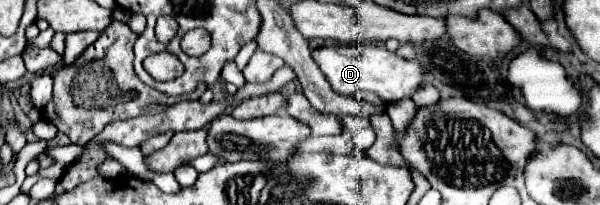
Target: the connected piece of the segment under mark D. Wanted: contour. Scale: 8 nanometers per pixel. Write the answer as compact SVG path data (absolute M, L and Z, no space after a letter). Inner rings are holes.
M325 45L313 51L313 59L339 95L363 97L365 93L373 93L389 105L399 99L411 99L423 87L425 67L387 51L383 45Z

